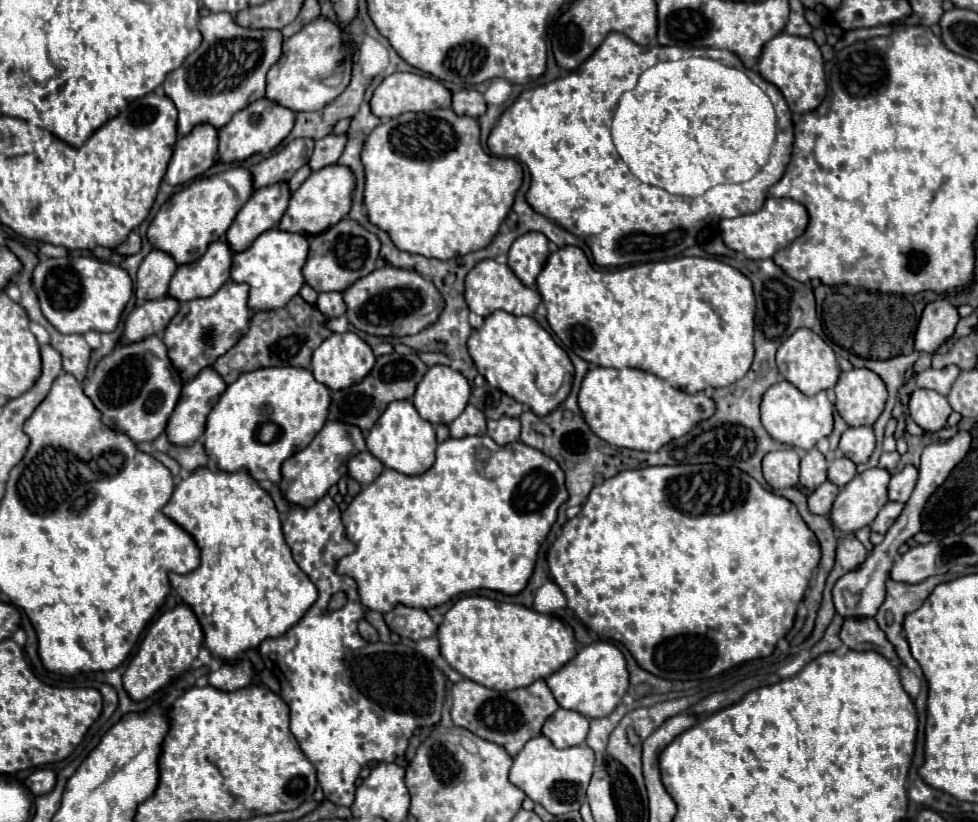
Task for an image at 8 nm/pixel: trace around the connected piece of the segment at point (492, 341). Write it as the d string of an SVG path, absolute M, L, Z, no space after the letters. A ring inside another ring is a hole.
M495 311L485 319L479 331L473 331L467 347L477 371L491 387L497 387L515 401L529 405L529 409L539 417L555 411L571 391L575 369L569 355L533 317Z

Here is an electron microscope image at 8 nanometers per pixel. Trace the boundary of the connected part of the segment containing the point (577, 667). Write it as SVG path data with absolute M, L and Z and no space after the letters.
M595 641L583 647L569 663L565 663L559 671L549 675L545 681L563 709L579 711L581 715L595 719L595 717L607 717L621 703L629 687L629 673L627 673L625 655L615 643Z

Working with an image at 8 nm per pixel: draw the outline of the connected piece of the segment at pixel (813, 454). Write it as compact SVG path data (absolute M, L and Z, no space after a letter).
M819 449L807 451L801 459L801 485L815 489L827 481L827 461Z

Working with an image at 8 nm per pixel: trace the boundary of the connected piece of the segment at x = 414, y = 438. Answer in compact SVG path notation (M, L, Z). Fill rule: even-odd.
M393 401L373 425L367 435L367 451L375 455L385 467L395 469L403 475L421 475L435 461L435 429L431 423L421 419L411 401Z

